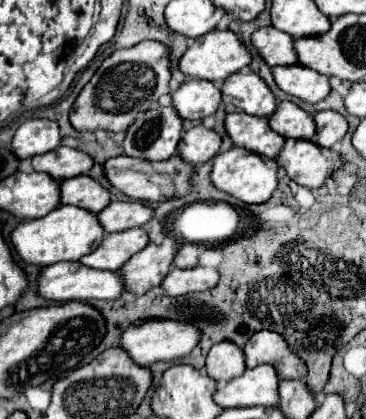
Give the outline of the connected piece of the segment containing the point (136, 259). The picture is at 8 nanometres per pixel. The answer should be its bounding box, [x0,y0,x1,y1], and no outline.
[122,233,180,295]

